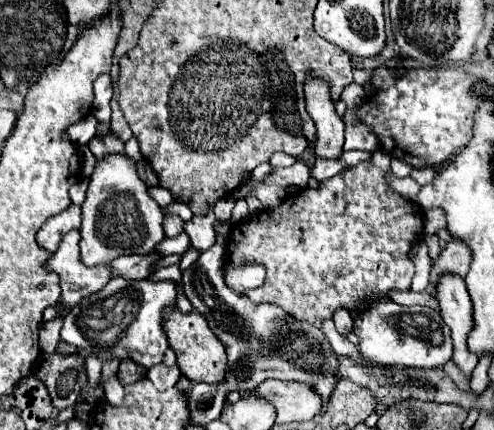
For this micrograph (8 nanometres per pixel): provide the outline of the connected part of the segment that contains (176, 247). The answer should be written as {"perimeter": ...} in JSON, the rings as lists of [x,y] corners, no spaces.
{"perimeter":[[[184,233],[184,235],[180,235],[178,239],[162,239],[162,243],[158,243],[158,247],[156,247],[156,251],[164,257],[164,255],[170,255],[170,253],[178,253],[178,255],[182,255],[186,249],[190,247],[190,239],[188,239],[188,235]]]}

